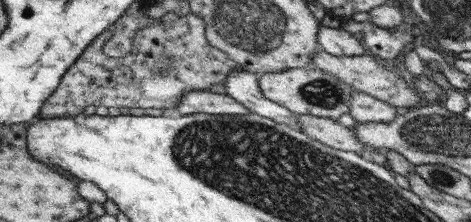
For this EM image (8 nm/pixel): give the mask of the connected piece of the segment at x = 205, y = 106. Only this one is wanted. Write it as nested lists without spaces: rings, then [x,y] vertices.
[[[208,90],[191,91],[184,94],[175,114],[194,115],[248,115],[252,113],[245,105],[231,95],[212,93]]]

